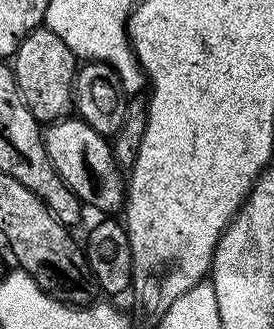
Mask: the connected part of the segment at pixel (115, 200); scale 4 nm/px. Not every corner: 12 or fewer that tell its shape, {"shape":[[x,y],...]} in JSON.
{"shape":[[70,115],[46,124],[55,171],[86,206],[127,196],[106,134]]}

